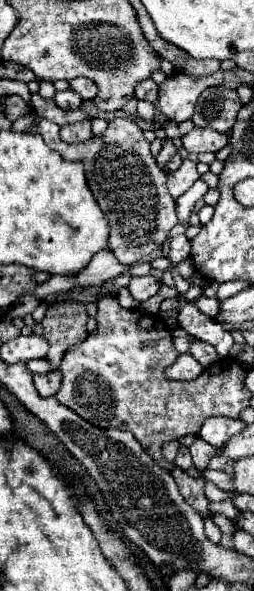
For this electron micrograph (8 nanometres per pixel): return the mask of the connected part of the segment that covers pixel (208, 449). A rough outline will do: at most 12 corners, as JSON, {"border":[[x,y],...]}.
{"border":[[201,437],[189,447],[193,467],[203,471],[215,455],[215,447]]}

